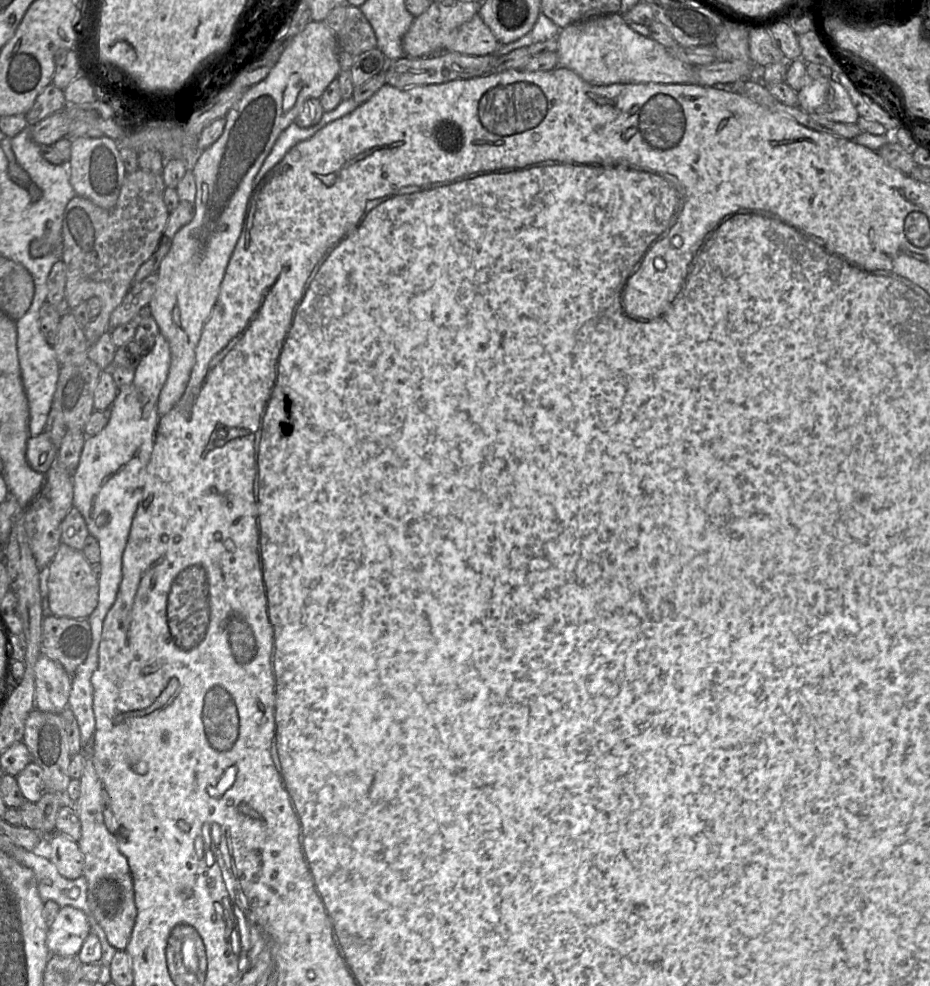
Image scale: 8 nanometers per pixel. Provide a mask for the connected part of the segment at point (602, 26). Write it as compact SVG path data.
M620 13L601 15L561 28L558 67L577 73L595 85L615 83L696 84L696 67L672 56L667 48L635 32Z

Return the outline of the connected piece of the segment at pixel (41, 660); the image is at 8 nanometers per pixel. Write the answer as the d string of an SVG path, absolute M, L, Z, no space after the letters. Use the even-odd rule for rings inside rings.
M41 654L34 666L35 708L60 714L68 707L72 676L57 662Z

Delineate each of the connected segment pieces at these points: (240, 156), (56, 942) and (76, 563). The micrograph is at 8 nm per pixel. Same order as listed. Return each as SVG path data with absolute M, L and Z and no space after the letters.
M312 20L291 40L269 74L248 88L227 112L226 124L219 139L200 152L189 165L196 182L195 215L175 234L169 252L160 263L155 292L149 302L152 317L158 324L160 334L168 341L171 354L168 377L158 399L157 411L160 417L180 401L187 388L203 327L217 301L228 263L244 227L257 173L278 136L294 122L304 101L309 98L319 99L340 71L336 33L323 21Z
M72 906L61 907L47 934L50 955L76 956L90 933L84 912Z
M60 543L46 569L46 597L50 614L56 617L87 619L98 603L98 579L91 571L91 564L82 551Z

